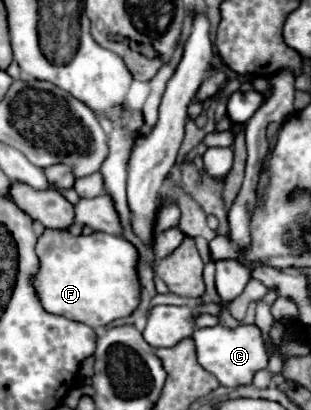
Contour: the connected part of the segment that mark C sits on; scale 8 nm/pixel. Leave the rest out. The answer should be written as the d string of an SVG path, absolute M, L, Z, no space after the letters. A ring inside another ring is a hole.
M216 324L212 328L198 328L192 336L196 340L198 362L226 388L240 388L252 384L254 374L268 366L264 336L256 324L238 324L236 328Z

